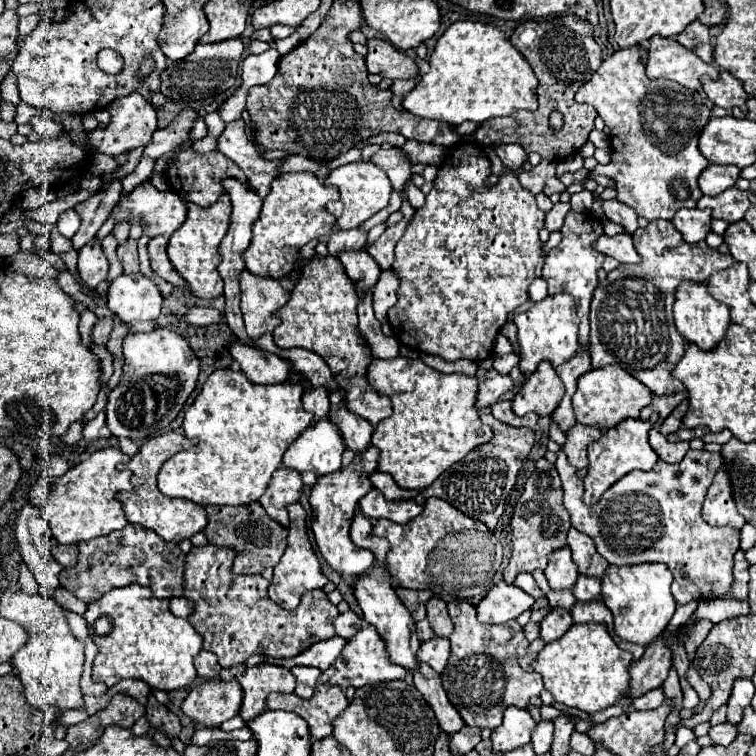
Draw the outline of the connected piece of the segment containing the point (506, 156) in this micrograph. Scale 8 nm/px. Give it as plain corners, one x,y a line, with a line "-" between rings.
518,143
516,145
498,145
496,153
500,155
502,163
510,169
520,169
522,163
528,159
524,147
518,147

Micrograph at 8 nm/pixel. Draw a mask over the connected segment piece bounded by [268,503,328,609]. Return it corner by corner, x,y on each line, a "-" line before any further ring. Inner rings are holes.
294,503
288,507
288,515
290,515
290,527
288,527
288,547
280,559
280,563
274,567
274,579
268,587
268,597
278,603
284,609
294,609
300,603
300,597
306,591
312,589
322,589
328,579
322,575
320,571
320,561
314,555
314,549
308,541
308,533
306,533
306,511
300,503

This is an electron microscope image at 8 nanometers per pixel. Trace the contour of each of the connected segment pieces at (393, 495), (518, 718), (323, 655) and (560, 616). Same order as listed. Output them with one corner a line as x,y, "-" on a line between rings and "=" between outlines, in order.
374,471
374,473
370,475
370,481
372,481
372,485
374,485
378,491
382,491
382,493
386,495
386,499
396,501
396,499
406,499
406,497
410,497
410,491
400,489
400,487
394,483
394,479
392,479
390,475
382,473
382,471
=
508,707
504,711
502,725
492,731
492,749
506,753
520,745
526,745
530,743
534,729
536,729
536,721
530,717
526,709
=
334,635
332,639
314,643
314,647
308,647
306,651
302,651
302,655
296,655
290,659
270,659
270,663
276,663
286,669
292,669
296,665
308,665
308,667
318,667
324,671
338,659
344,645
346,645
346,639
=
552,609
542,621
540,621
540,639
544,643
560,639
570,627
574,625
570,611
566,609

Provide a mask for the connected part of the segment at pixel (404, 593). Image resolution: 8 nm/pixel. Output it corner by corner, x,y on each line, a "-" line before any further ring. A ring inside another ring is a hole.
398,587
396,589
400,601
404,603
404,607
410,611
414,621
422,621
426,617
426,601
432,597
432,591
414,591
414,589
404,589

